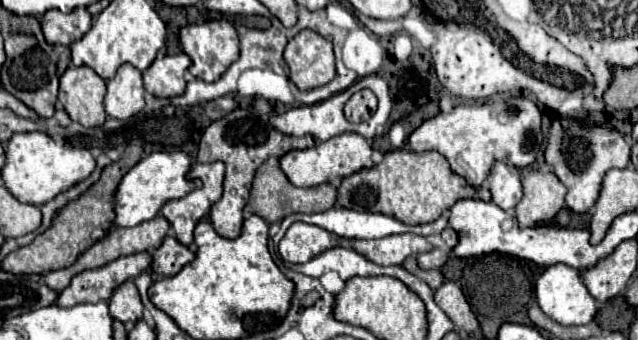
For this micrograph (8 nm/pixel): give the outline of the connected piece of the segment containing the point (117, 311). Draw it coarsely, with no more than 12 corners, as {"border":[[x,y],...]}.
{"border":[[122,282],[108,300],[110,316],[138,322],[142,302],[134,282]]}

